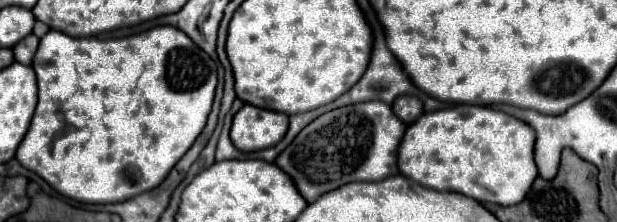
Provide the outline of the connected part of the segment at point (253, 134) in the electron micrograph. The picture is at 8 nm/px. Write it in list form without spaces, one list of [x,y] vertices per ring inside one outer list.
[[[245,104],[233,118],[231,142],[241,152],[255,152],[275,146],[289,128],[289,116],[271,110],[257,110]]]

